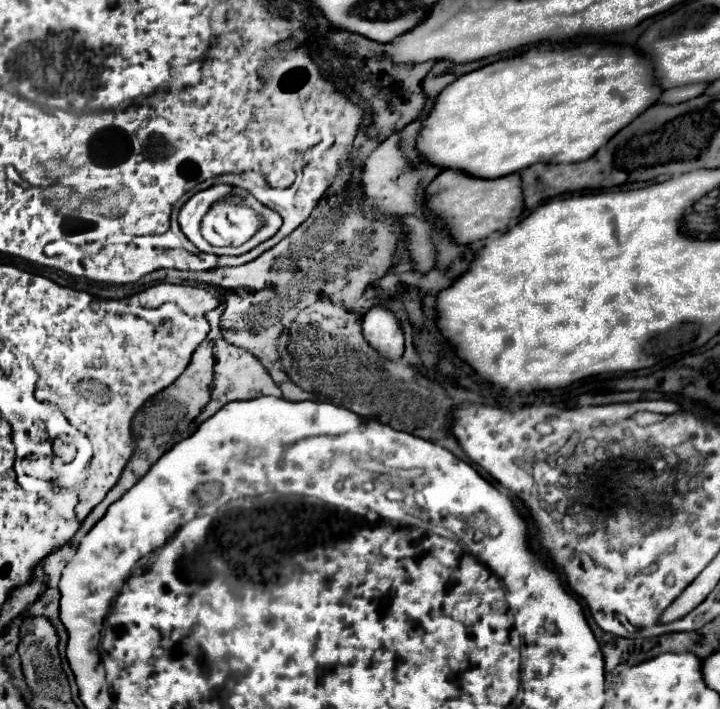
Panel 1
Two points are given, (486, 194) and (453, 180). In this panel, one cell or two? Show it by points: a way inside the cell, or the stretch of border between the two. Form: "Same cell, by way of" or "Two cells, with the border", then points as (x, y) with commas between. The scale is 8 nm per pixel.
Same cell, by way of (470, 186)

